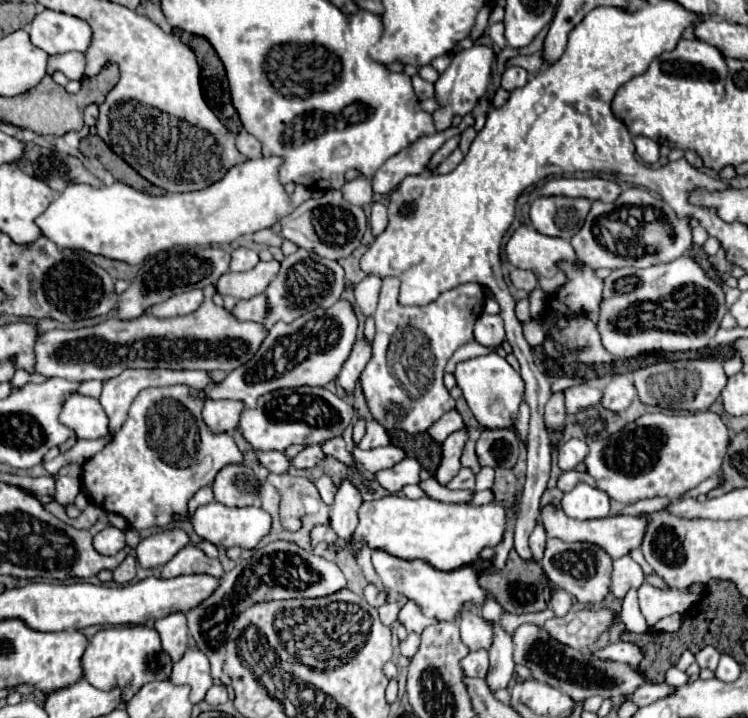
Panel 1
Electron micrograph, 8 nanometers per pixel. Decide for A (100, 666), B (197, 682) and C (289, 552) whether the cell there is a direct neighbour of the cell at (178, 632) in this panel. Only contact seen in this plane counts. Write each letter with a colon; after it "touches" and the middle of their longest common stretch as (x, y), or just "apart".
A: touches (161, 643)
B: touches (182, 655)
C: touches (188, 627)

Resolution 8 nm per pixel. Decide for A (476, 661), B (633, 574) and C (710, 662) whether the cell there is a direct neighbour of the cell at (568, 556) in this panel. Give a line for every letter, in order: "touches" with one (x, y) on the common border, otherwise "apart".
A: apart
B: touches (610, 576)
C: apart

